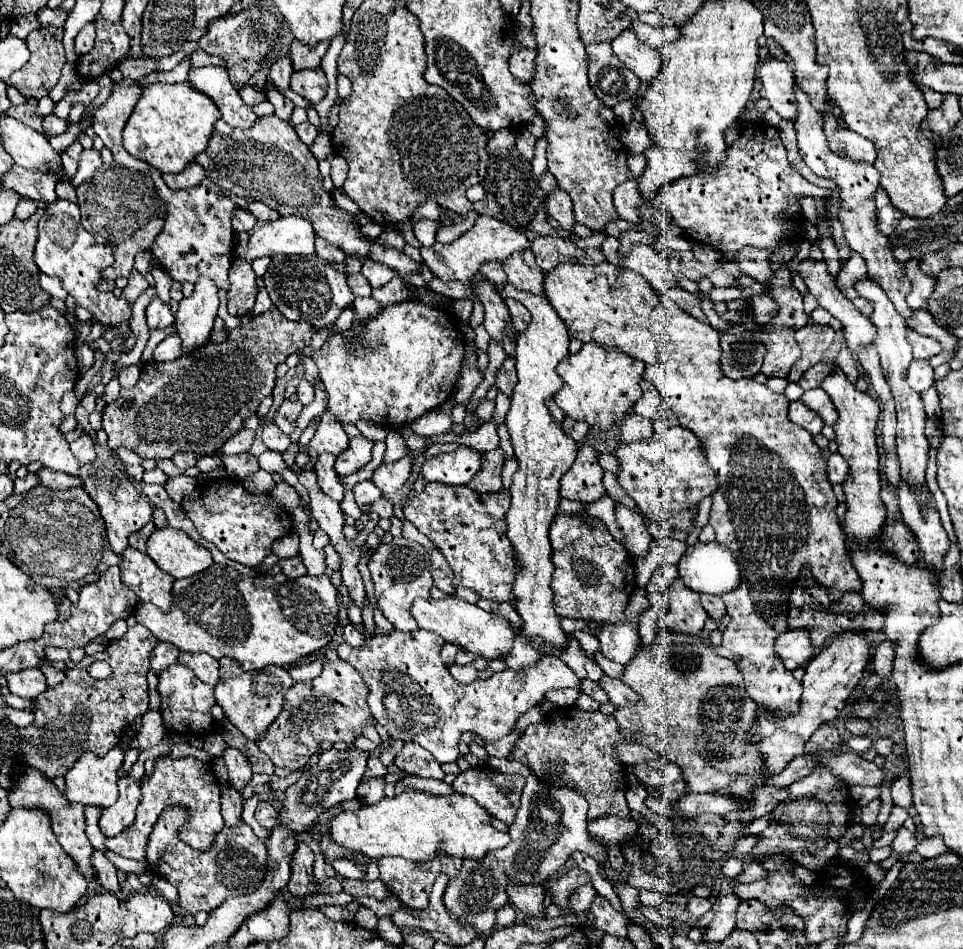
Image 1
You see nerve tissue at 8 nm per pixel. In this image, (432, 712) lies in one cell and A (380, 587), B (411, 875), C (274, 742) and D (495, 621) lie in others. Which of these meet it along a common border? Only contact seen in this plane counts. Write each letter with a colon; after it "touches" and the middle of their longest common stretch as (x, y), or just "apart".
A: touches (405, 631)
B: apart
C: touches (363, 682)
D: touches (434, 632)

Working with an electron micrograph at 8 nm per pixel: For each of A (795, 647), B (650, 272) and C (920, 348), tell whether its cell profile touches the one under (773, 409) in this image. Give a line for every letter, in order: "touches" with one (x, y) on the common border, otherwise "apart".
A: touches (779, 653)
B: touches (640, 276)
C: apart

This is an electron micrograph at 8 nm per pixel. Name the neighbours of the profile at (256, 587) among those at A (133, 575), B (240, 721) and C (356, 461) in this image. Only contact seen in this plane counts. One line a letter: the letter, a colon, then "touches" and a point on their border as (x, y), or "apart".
A: touches (158, 606)
B: touches (253, 669)
C: apart

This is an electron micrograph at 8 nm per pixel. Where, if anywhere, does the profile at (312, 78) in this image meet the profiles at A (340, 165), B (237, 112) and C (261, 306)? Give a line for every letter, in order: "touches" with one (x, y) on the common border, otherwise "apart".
A: apart
B: apart
C: apart

